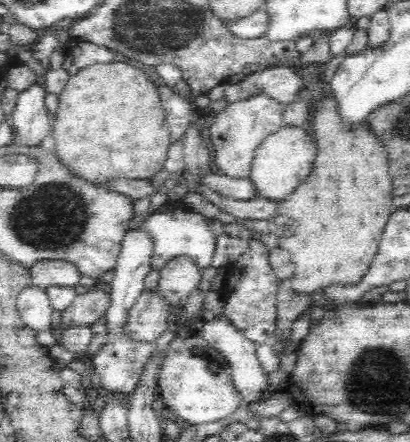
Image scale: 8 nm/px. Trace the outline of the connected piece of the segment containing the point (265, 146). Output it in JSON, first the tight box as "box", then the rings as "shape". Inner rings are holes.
{"box":[249,125,317,201],"shape":[[[286,125],[270,133],[260,143],[255,152],[249,179],[256,185],[259,196],[281,201],[312,172],[316,154],[317,143],[312,140],[306,128],[300,128],[300,125]]]}

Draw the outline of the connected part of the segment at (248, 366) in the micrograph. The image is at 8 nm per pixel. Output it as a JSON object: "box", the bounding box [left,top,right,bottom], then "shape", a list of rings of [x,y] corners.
{"box":[196,316,270,405],"shape":[[[208,316],[198,326],[196,334],[203,337],[228,363],[232,387],[238,393],[238,399],[243,405],[254,404],[254,402],[260,402],[266,398],[269,392],[268,388],[270,388],[270,376],[256,357],[257,346],[248,341],[228,320],[220,316]]]}

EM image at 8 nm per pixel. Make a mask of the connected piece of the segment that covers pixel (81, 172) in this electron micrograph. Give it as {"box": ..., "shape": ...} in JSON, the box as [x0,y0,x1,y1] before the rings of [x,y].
{"box":[52,60,171,188],"shape":[[[116,60],[110,64],[95,64],[79,71],[73,70],[68,83],[58,94],[54,118],[52,138],[55,140],[54,154],[58,162],[70,174],[87,183],[110,188],[118,179],[151,179],[166,162],[171,134],[160,95],[147,73],[131,61]]]}

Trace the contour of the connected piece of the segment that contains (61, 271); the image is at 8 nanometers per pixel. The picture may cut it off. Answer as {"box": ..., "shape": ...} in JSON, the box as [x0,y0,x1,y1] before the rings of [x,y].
{"box":[29,260,81,289],"shape":[[[36,260],[29,269],[30,284],[45,289],[54,285],[75,287],[81,278],[78,270],[65,260]]]}

